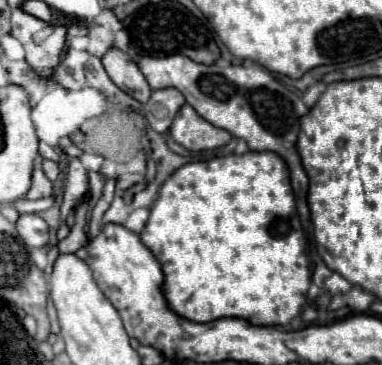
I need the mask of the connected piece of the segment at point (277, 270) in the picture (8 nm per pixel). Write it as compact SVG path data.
M248 151L244 155L222 155L222 157L214 157L208 161L196 161L196 163L182 165L160 187L158 199L150 207L150 219L144 225L140 239L154 253L158 263L162 265L162 271L164 271L162 293L164 293L168 307L176 315L180 315L188 321L208 323L208 321L214 321L220 317L240 317L240 319L246 319L248 323L254 323L254 325L286 325L294 317L298 317L302 311L302 305L304 305L308 289L310 289L310 261L306 255L306 237L304 237L304 231L302 231L302 225L300 225L300 219L296 213L288 167L276 153Z

